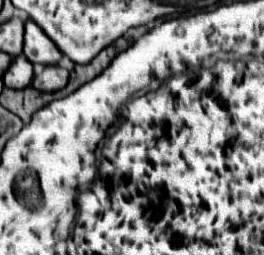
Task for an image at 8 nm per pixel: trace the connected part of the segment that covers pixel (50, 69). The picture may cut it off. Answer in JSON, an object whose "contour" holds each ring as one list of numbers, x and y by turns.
{"contour":[[54,64,54,66,44,66,38,74,32,78,32,86,42,92,54,92,64,88,68,82,68,70]]}

